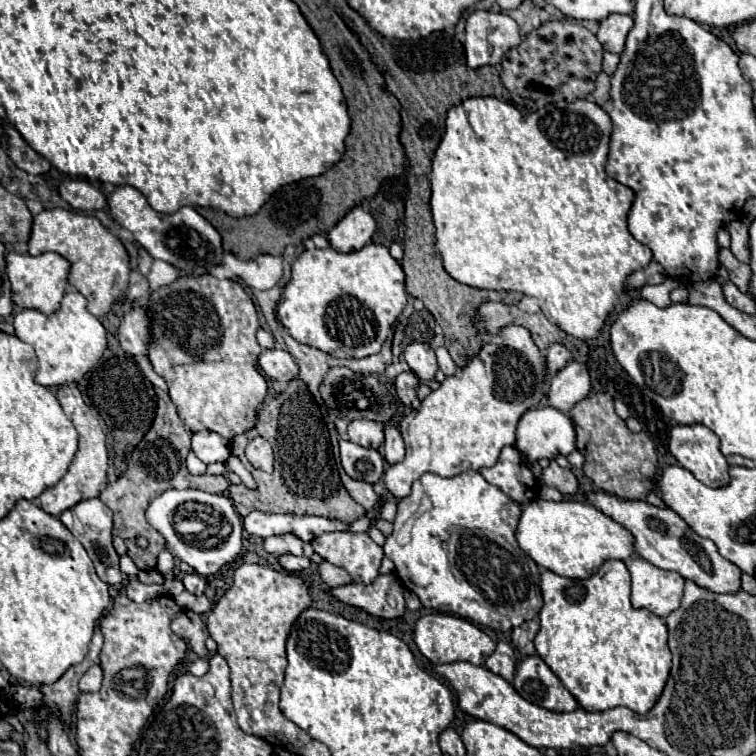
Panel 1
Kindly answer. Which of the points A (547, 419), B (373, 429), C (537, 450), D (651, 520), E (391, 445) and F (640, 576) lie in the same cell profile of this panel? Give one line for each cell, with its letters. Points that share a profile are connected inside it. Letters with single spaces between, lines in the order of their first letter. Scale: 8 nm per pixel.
A C
B
D
E
F

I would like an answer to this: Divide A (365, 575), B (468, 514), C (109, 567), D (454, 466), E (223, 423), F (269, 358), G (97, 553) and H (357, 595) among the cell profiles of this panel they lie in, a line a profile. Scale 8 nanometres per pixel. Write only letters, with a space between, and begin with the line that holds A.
A
B
C G
D
E
F
H

